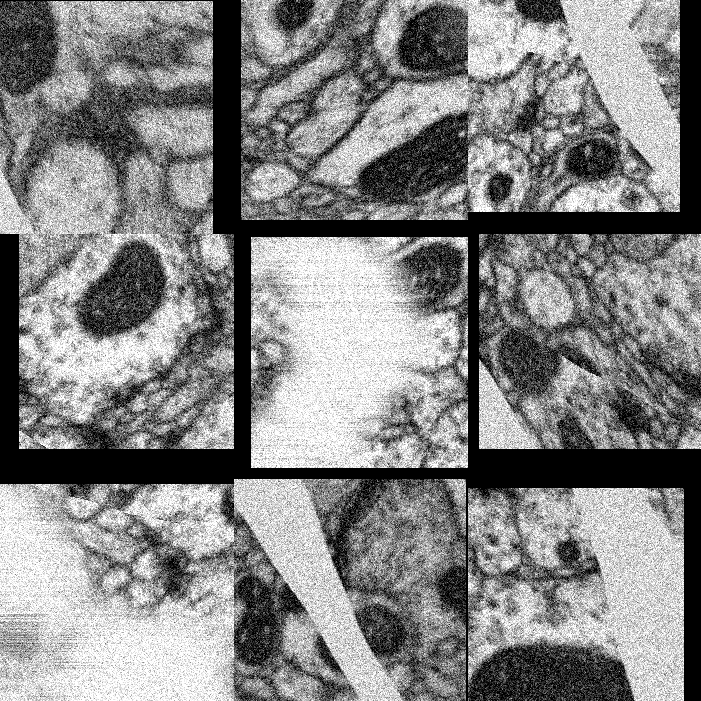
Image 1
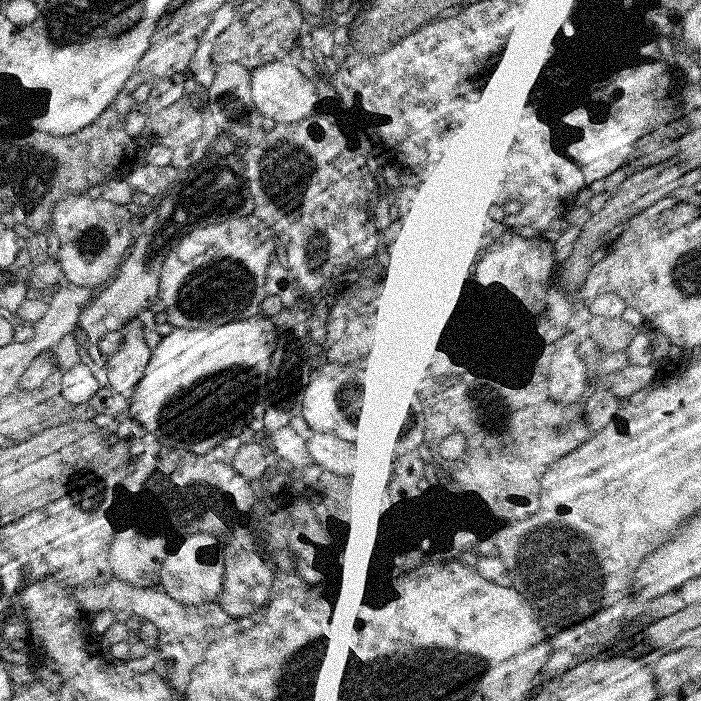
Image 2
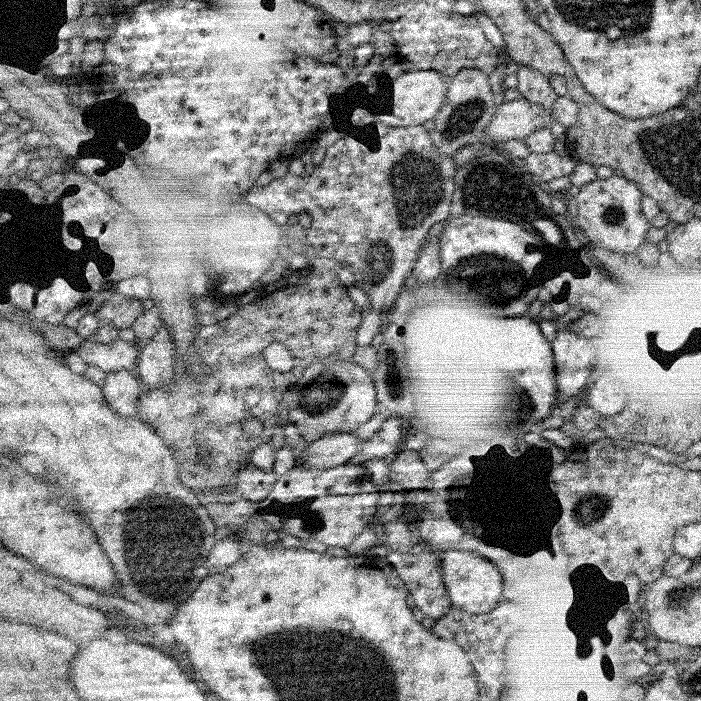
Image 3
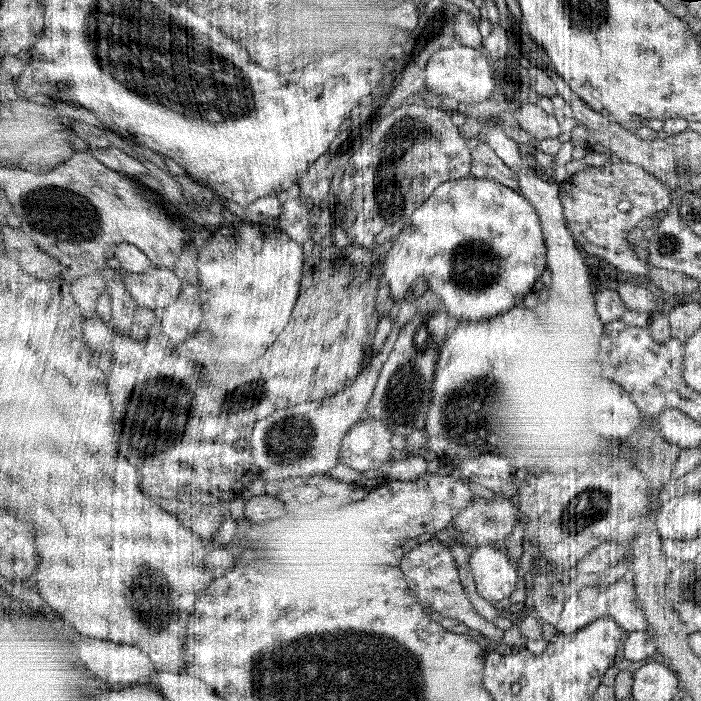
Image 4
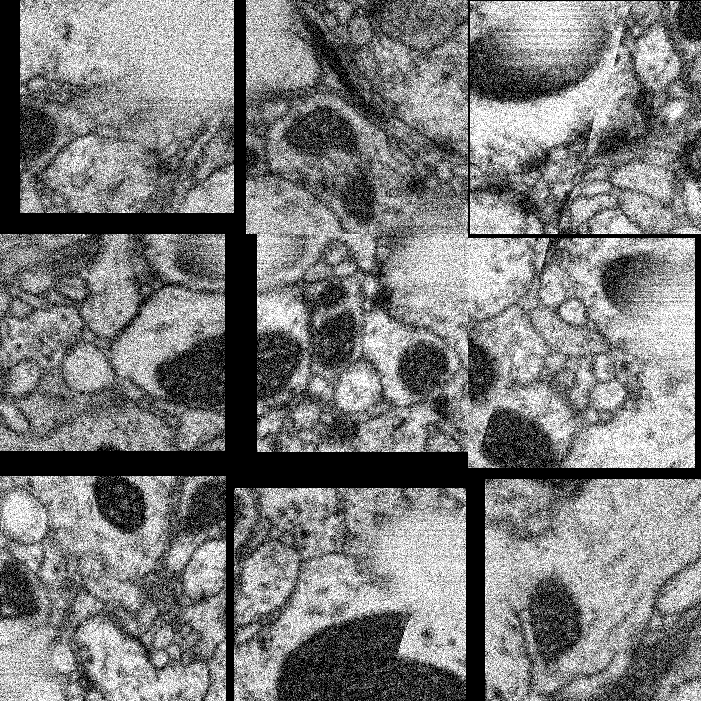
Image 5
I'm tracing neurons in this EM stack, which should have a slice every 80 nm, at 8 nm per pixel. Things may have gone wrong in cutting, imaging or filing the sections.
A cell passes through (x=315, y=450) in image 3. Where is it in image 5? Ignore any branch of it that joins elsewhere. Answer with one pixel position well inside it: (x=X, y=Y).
(x=354, y=388)

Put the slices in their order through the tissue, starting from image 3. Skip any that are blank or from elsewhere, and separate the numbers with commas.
3, 2, 1, 5, 4

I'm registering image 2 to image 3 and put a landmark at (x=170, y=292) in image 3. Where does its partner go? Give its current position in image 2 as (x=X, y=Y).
(x=568, y=315)

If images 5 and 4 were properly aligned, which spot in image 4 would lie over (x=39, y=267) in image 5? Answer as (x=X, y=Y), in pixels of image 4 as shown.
(x=634, y=285)

